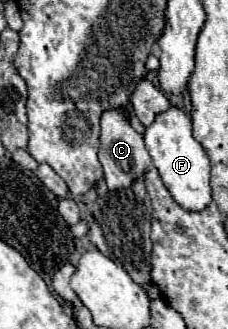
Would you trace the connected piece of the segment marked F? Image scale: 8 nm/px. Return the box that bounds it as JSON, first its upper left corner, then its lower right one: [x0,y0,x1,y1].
[144,107,210,211]

